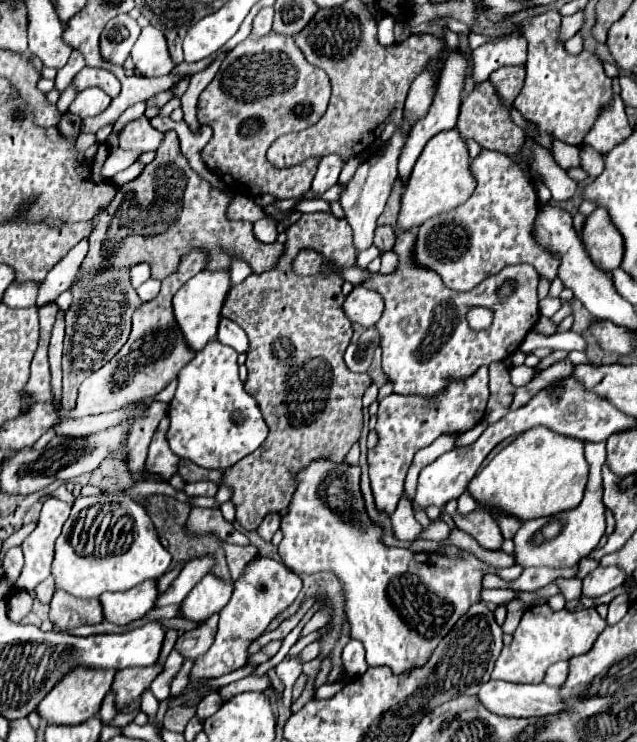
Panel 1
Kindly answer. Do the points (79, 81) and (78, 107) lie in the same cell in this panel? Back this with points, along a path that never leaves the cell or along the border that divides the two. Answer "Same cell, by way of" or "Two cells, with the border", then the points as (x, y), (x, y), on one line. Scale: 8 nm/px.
Two cells, with the border (78, 92), (91, 87), (99, 87), (99, 89), (103, 89), (112, 98)

